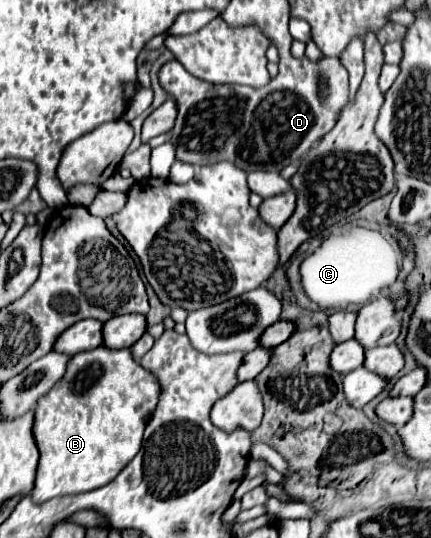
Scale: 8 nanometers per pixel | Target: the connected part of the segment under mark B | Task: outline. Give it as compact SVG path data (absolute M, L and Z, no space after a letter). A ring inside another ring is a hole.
M99 346L95 350L75 354L69 360L65 376L51 388L51 392L41 396L35 408L33 434L41 458L35 488L31 490L31 500L35 504L41 504L55 496L81 494L109 484L139 452L145 424L155 412L159 394L159 380L133 360L131 350L109 350L105 346Z

